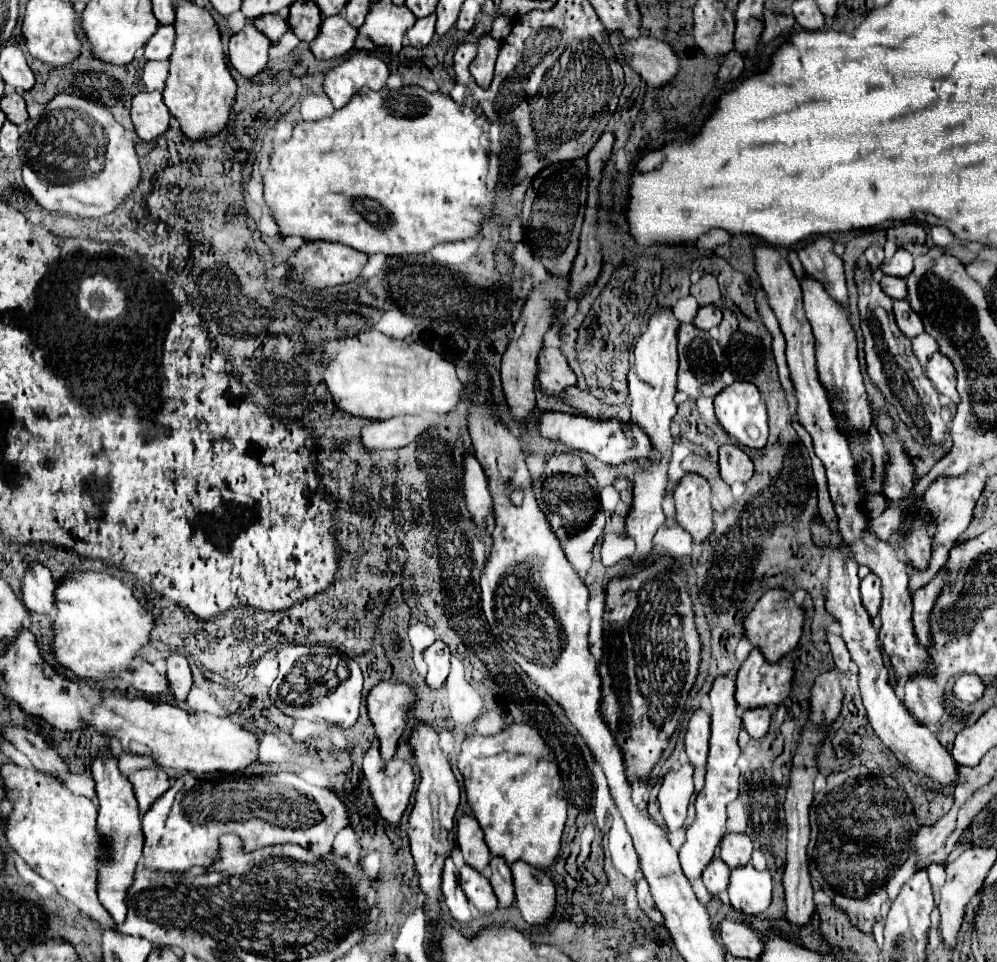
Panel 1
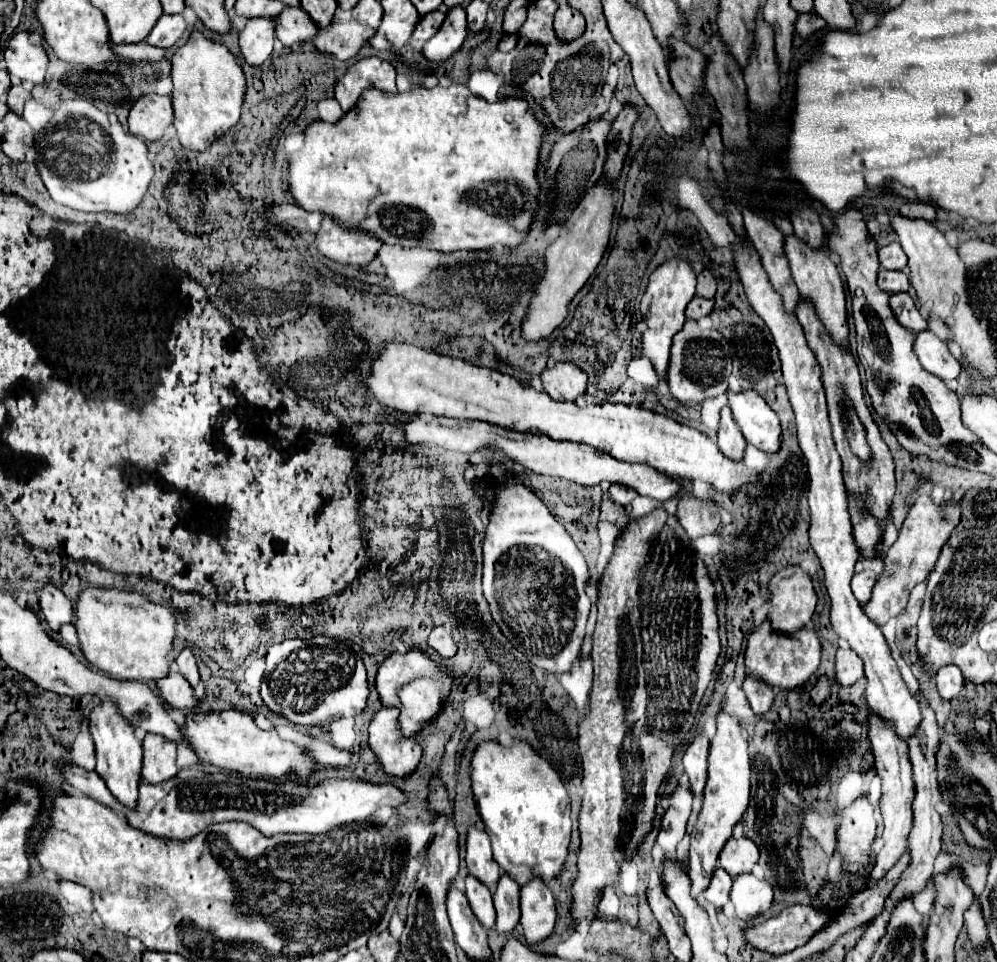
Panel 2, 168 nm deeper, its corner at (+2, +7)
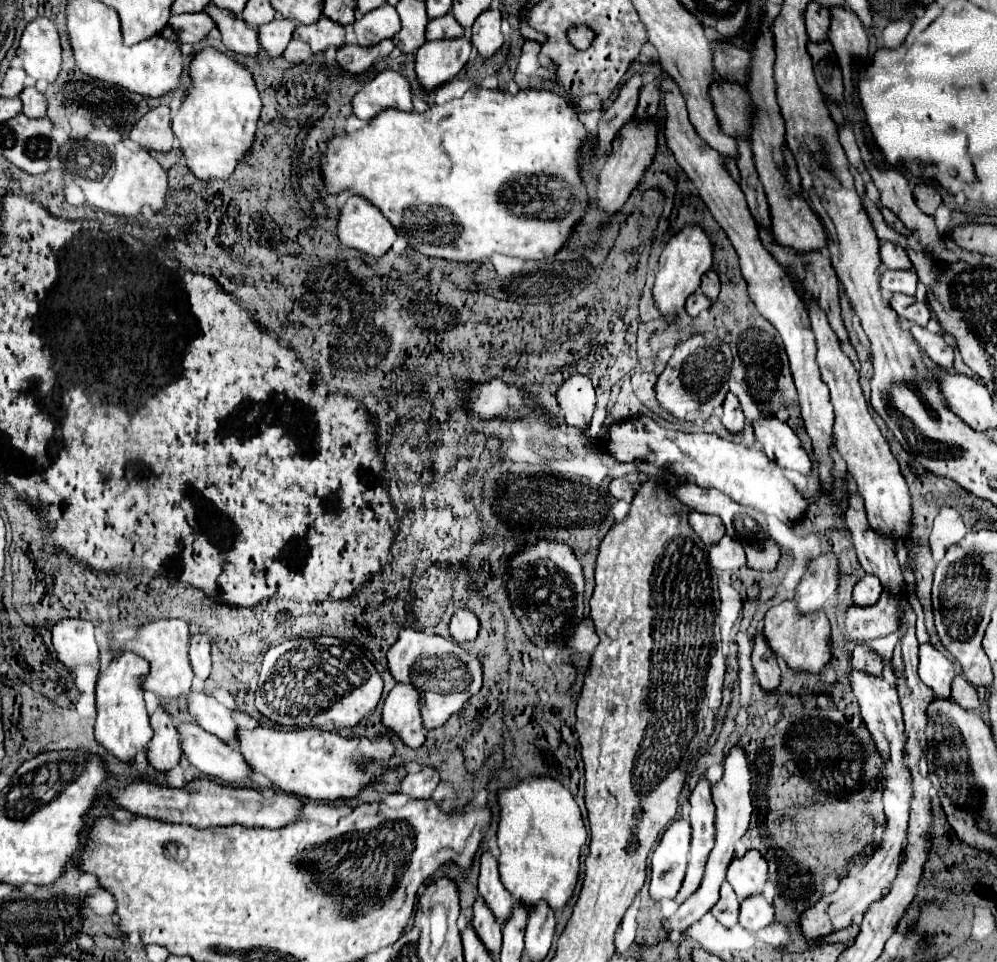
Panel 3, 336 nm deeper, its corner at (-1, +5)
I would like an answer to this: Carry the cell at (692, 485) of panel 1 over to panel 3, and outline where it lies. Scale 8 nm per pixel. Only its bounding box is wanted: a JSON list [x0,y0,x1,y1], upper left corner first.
[690,511,726,545]

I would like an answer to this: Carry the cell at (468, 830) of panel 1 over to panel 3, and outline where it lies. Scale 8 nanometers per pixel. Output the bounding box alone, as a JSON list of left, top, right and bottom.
[478,853,514,921]

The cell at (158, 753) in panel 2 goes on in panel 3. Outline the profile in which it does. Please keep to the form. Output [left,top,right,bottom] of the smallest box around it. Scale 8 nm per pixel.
[148,705,182,771]

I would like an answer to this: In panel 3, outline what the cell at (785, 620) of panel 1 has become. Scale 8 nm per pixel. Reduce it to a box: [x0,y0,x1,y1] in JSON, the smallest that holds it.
[796,555,840,613]

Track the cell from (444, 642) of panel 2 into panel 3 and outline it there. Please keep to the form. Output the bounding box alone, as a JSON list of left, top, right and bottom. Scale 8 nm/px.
[450,609,480,645]

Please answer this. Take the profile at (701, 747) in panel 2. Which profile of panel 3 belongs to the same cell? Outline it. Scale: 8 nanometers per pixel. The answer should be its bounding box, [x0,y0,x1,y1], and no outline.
[676,779,716,905]

